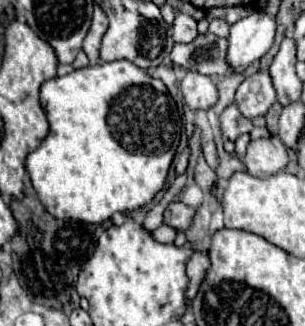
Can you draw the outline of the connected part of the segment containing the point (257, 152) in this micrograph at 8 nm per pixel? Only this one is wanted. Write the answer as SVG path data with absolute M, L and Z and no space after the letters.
M277 136L251 140L245 154L247 172L257 178L267 178L279 170L285 170L287 160L287 148Z

